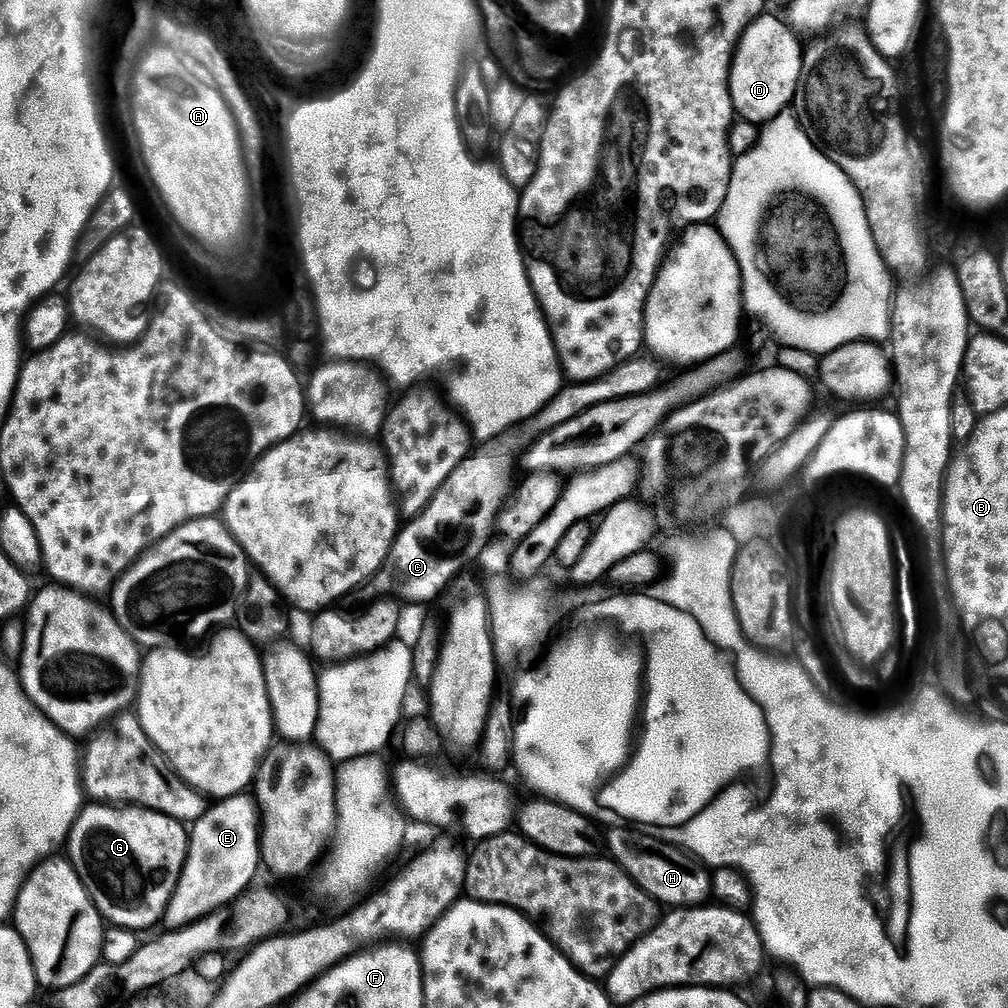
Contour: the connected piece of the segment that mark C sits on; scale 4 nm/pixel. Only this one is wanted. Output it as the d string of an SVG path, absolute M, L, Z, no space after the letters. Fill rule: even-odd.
M633 358L626 364L619 364L614 371L607 372L599 380L592 380L588 383L573 383L571 386L561 388L559 394L553 398L536 416L529 420L519 429L520 436L516 434L504 434L499 438L487 441L480 449L473 451L458 467L446 478L444 485L434 494L434 498L425 506L424 511L418 516L413 516L407 521L408 524L399 529L396 533L396 541L392 543L390 554L379 572L372 577L370 589L373 597L395 598L397 601L408 604L428 604L435 596L440 596L448 588L448 583L467 566L471 560L476 560L484 552L488 539L496 532L496 520L504 505L508 503L514 492L514 480L512 475L518 468L518 457L525 446L531 445L536 437L544 436L550 430L562 426L562 422L570 422L578 414L598 406L602 402L611 400L622 400L631 396L638 396L645 392L654 392L658 387L656 372L648 368L648 364L641 358ZM644 372L641 380L636 380L636 375Z

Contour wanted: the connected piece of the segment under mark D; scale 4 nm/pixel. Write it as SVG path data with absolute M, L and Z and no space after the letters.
M771 14L759 16L744 31L744 36L736 46L732 71L728 74L728 89L735 115L741 120L767 125L775 121L772 119L796 99L802 67L802 44L800 46L800 40L796 37L799 35L785 21L784 24Z

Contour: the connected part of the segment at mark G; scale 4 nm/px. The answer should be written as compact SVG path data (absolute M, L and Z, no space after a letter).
M103 802L91 806L85 807L72 823L66 841L68 863L84 883L94 906L109 925L133 930L159 925L164 919L164 911L168 909L188 857L189 829L179 820L171 820L169 816L152 812L148 808L109 806Z

